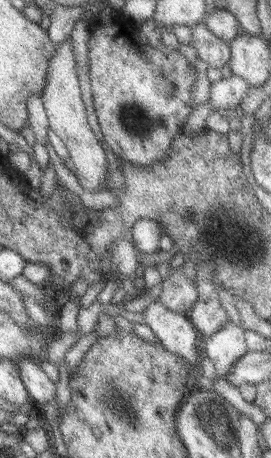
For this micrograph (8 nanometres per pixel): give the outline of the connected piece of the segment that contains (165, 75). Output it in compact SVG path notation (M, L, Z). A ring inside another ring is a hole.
M119 16L118 22L116 22L115 27L113 28L114 33L112 33L108 28L100 28L98 32L91 36L88 40L87 44L87 68L89 69L89 83L90 90L92 96L92 103L94 112L97 117L97 122L101 129L101 134L103 135L103 140L105 144L107 144L107 148L113 152L115 158L118 161L125 161L125 163L129 163L129 165L133 165L133 167L147 167L147 165L151 165L151 163L155 161L159 161L159 159L163 159L163 157L167 156L169 153L169 147L172 146L173 140L177 135L181 135L181 126L185 127L185 120L192 109L195 108L193 102L191 102L191 96L189 96L189 89L191 89L191 85L193 85L193 81L195 81L196 74L195 68L191 69L190 65L185 60L185 56L179 53L177 50L172 50L170 47L167 47L163 44L161 46L150 46L146 44L146 46L139 46L139 50L133 50L133 46L127 42L127 34L123 32L123 19Z

